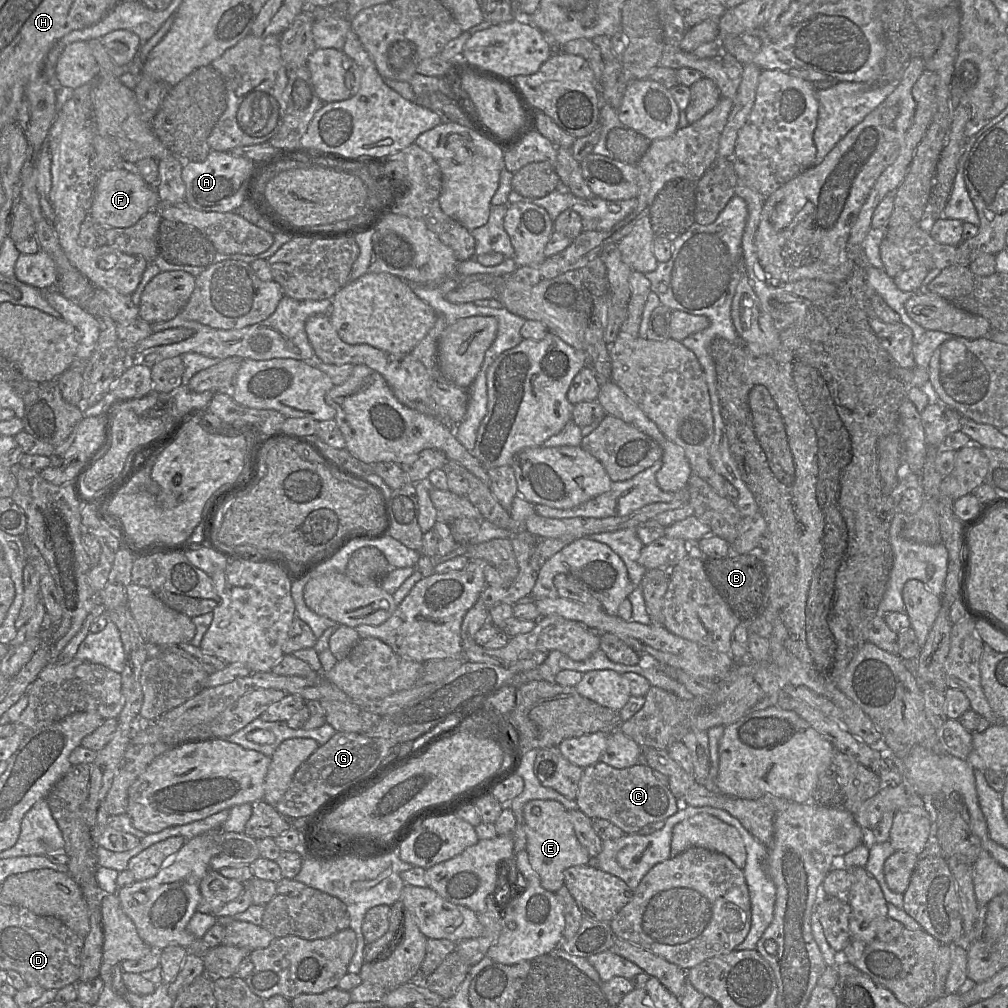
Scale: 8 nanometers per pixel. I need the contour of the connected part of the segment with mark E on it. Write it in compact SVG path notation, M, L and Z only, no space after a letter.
M531 800L524 806L523 816L529 862L539 875L542 887L556 893L564 885L564 871L572 866L588 865L590 855L578 841L569 817L569 811L561 803L555 800Z

